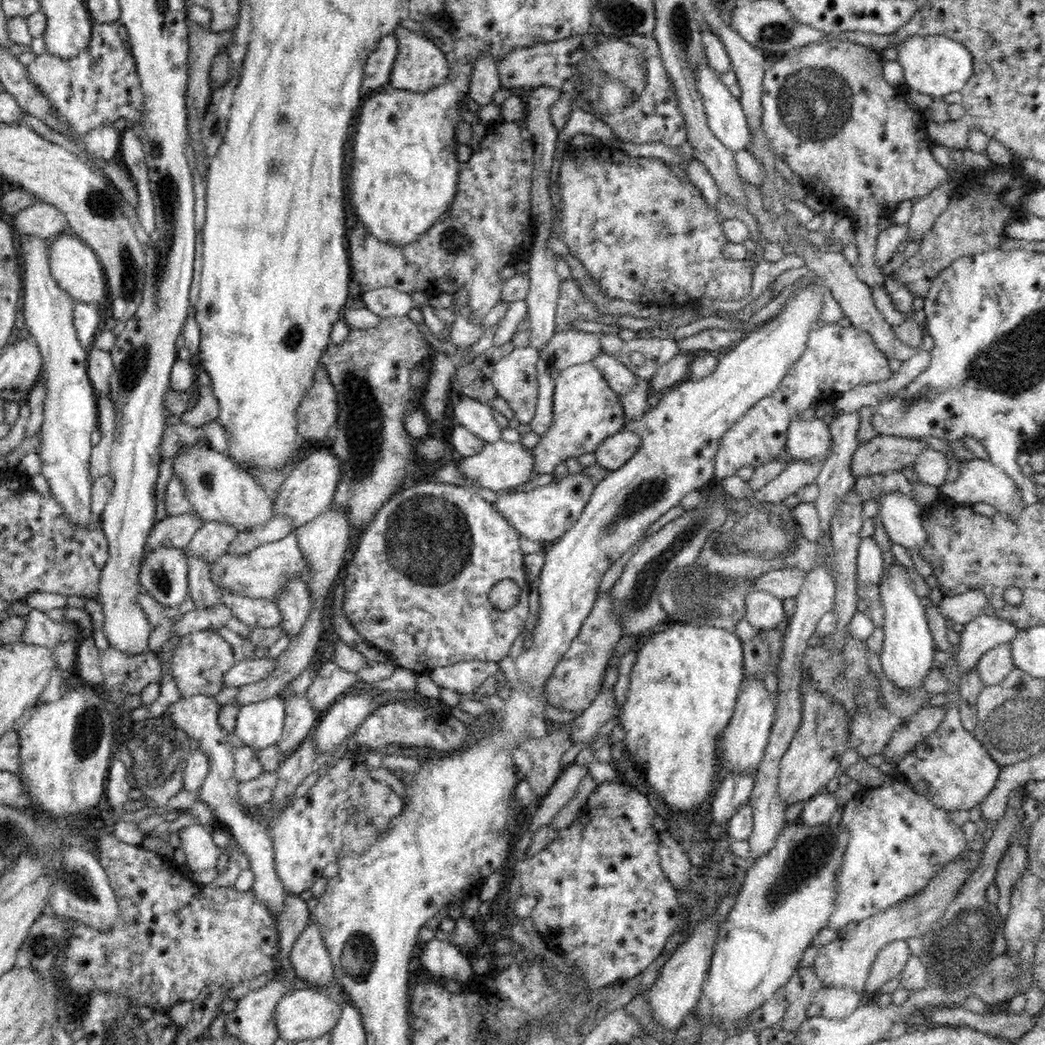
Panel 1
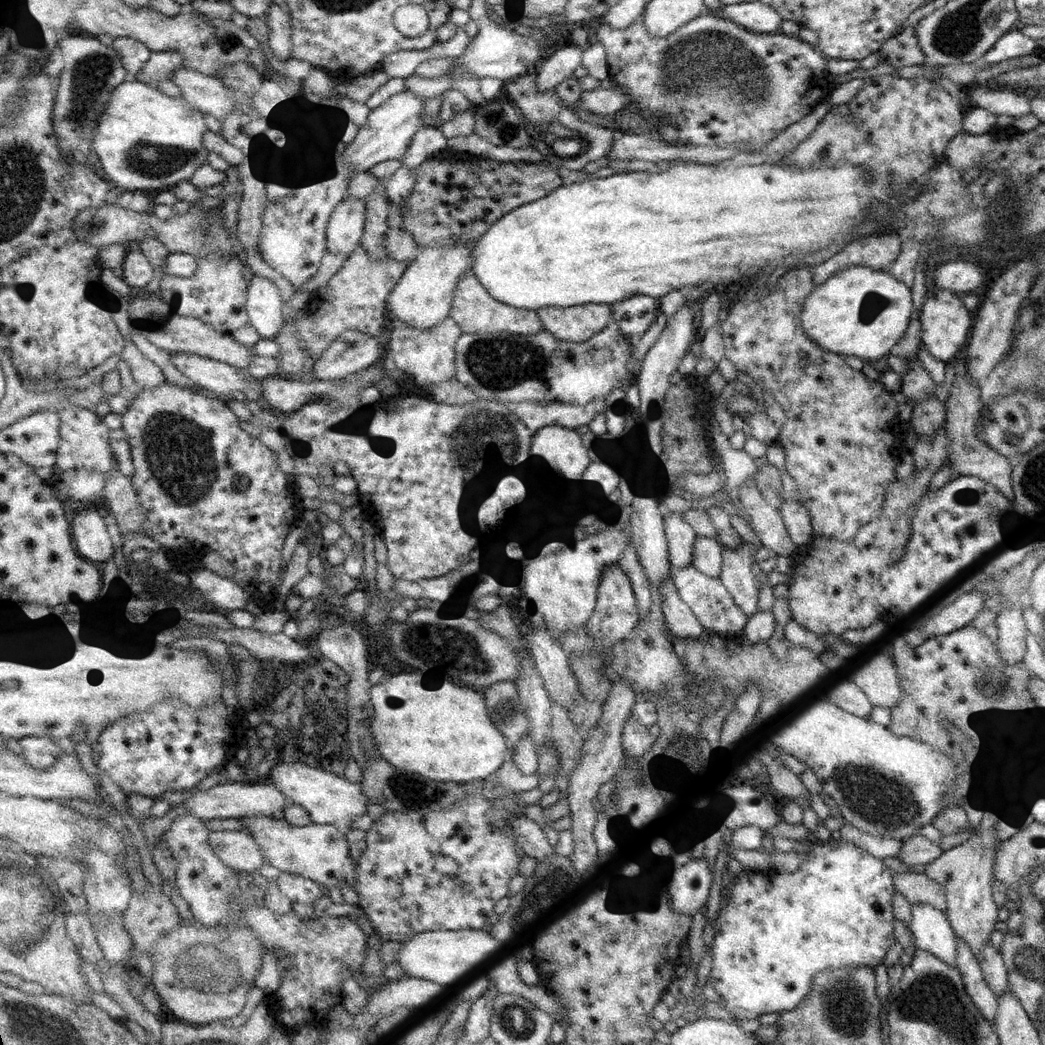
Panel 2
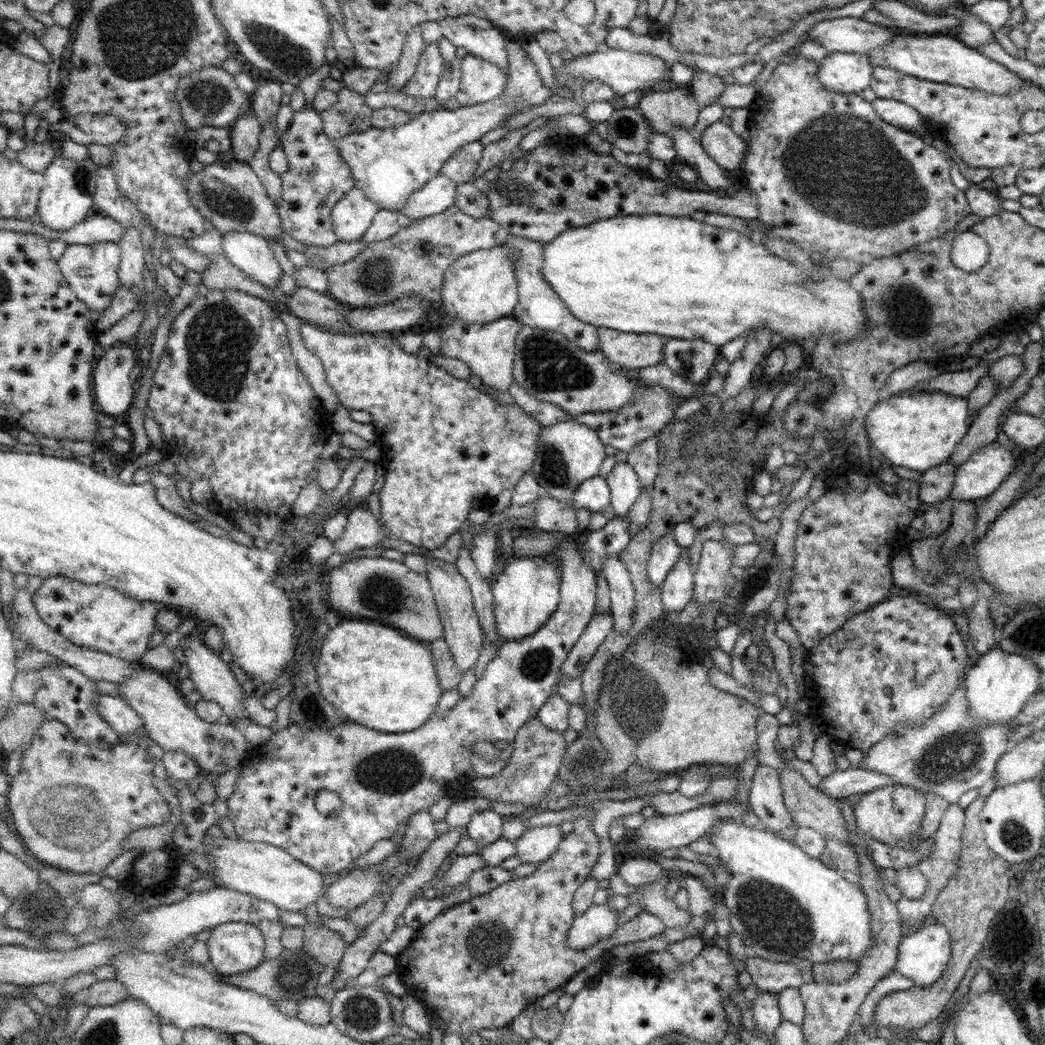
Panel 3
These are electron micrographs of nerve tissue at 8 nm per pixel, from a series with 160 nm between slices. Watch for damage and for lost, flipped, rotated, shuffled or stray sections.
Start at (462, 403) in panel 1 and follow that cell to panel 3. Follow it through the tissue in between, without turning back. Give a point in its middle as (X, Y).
(595, 494)

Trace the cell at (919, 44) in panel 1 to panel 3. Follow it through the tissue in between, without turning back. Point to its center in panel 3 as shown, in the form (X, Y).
(923, 954)

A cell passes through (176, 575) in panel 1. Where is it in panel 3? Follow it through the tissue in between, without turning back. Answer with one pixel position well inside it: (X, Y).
(440, 195)

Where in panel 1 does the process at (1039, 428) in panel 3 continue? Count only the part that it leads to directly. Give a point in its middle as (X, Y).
(377, 73)

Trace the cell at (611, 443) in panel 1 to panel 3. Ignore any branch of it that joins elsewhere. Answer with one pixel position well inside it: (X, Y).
(384, 779)

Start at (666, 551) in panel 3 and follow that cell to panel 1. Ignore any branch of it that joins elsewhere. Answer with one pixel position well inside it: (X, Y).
(586, 407)

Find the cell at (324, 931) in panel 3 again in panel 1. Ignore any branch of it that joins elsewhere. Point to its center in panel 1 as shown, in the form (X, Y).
(992, 666)

